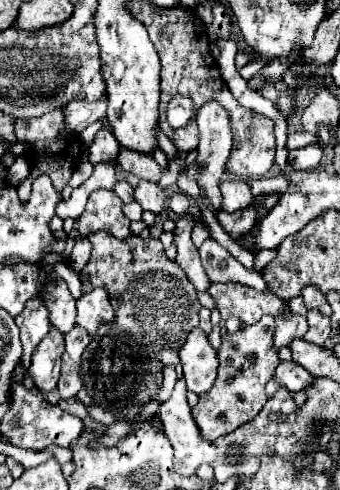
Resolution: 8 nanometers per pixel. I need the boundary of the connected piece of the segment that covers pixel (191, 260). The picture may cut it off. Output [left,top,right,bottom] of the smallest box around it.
[174,215,210,291]

